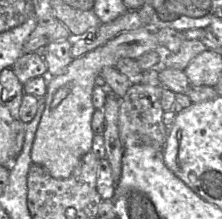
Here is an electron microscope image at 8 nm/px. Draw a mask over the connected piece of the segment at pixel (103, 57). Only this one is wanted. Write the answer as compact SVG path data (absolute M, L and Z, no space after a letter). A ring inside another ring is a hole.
M142 27L117 35L104 45L74 59L65 73L52 76L47 84L47 92L43 98L45 108L31 149L33 164L41 165L54 178L68 178L80 159L92 148L95 134L91 121L96 110L92 94L102 70L108 66L116 66L123 58L137 59L149 51L155 51L157 47L158 40L154 30Z

